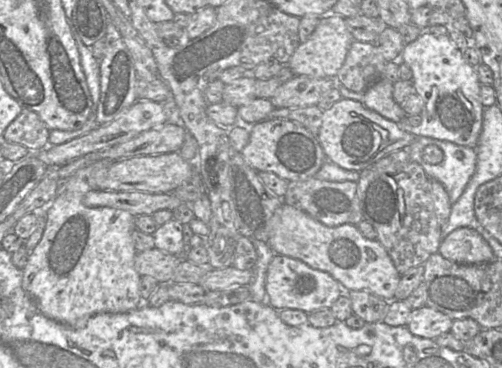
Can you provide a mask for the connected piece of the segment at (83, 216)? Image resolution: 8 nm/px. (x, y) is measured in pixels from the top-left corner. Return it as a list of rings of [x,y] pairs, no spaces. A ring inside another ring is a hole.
[[[101,160],[95,162],[87,167],[76,171],[67,180],[62,181],[60,185],[60,192],[52,201],[52,207],[47,213],[46,226],[42,238],[35,249],[29,254],[27,264],[22,270],[22,288],[31,299],[37,310],[46,318],[72,329],[83,327],[93,316],[124,315],[138,310],[142,307],[143,304],[143,299],[140,295],[141,276],[138,274],[134,266],[135,256],[137,254],[132,238],[132,232],[135,229],[135,216],[125,210],[115,209],[111,207],[87,207],[83,203],[83,198],[88,192],[92,190],[98,190],[97,187],[99,187],[99,184],[105,179],[108,167],[112,162],[112,160]]]

